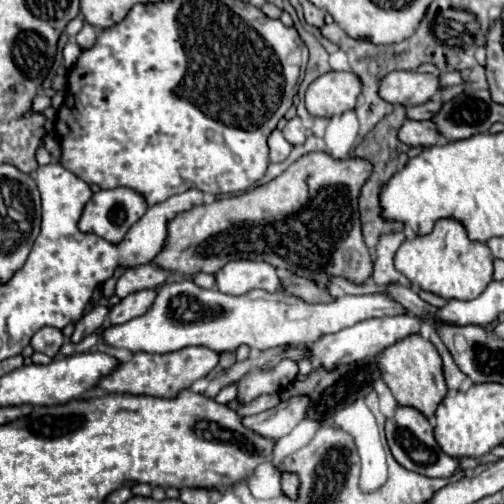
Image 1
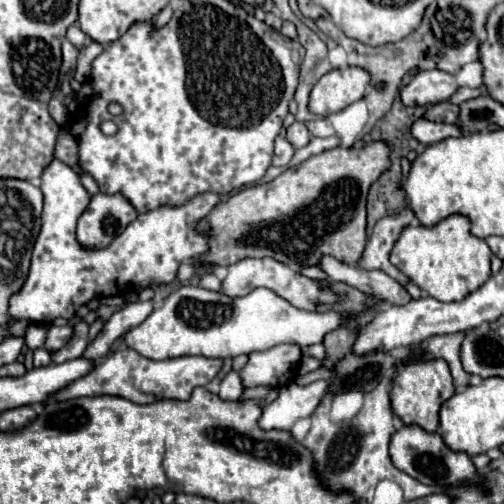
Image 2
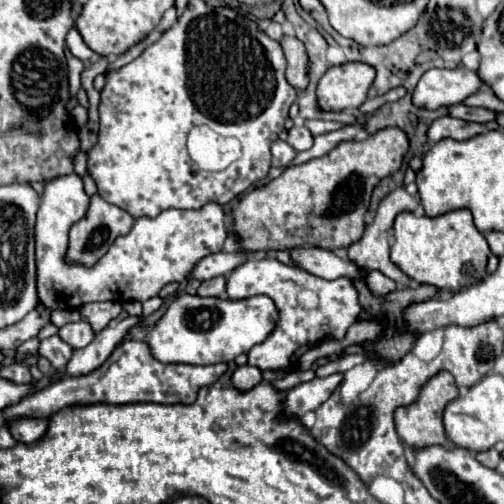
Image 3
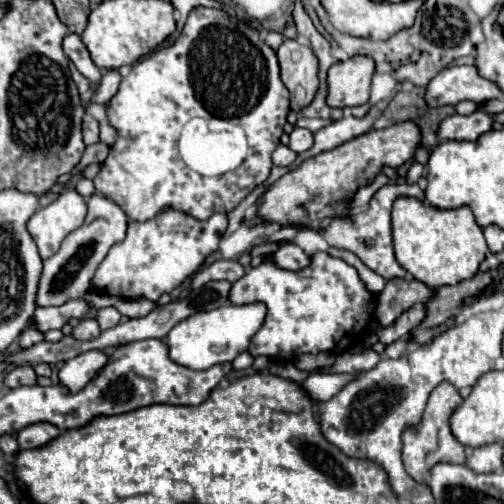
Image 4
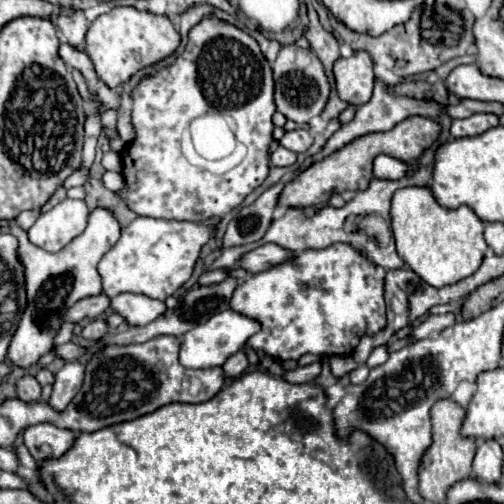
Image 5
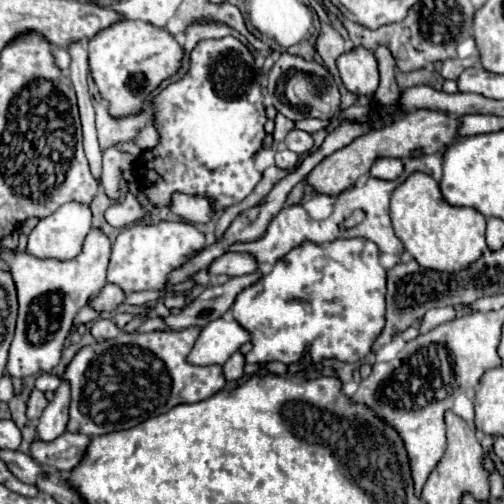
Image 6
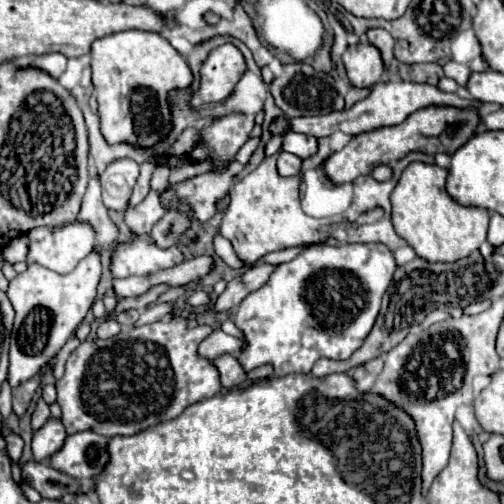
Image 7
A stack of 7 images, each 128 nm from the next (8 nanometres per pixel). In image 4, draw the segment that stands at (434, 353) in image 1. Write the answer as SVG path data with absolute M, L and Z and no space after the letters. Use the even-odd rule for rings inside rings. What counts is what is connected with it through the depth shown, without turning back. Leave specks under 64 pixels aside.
M438 384L426 404L422 422L416 428L408 428L404 432L404 448L402 448L402 458L404 458L404 468L406 472L420 484L428 482L428 474L434 464L446 462L446 464L464 464L466 462L466 452L464 446L456 440L456 436L450 430L450 416L454 410L462 404L462 398L452 384Z

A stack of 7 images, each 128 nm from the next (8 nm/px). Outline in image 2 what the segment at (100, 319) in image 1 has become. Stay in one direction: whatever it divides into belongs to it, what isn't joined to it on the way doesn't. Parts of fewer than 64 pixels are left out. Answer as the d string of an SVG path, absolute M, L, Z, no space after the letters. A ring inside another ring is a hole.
M83 320L77 322L73 327L81 327L76 330L76 336L60 350L52 352L52 362L56 364L62 364L62 362L68 362L68 360L74 360L74 358L80 358L84 348L88 346L88 324Z

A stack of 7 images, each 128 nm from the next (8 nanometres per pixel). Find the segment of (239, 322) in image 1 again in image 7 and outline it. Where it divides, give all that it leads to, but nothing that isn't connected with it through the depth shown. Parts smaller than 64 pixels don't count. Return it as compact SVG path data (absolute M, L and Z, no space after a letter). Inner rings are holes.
M214 330L198 348L200 356L212 360L216 356L222 356L222 354L238 354L242 348L242 340L240 338L234 338L234 336L228 336L224 334L222 330Z

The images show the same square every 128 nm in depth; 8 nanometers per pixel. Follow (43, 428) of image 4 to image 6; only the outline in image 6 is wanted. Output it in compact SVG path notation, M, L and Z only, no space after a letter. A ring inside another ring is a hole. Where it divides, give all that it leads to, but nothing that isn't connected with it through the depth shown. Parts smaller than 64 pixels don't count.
M64 432L64 436L58 436L52 442L36 440L30 446L30 452L38 464L66 472L66 470L74 470L84 460L88 444L90 438L86 434Z

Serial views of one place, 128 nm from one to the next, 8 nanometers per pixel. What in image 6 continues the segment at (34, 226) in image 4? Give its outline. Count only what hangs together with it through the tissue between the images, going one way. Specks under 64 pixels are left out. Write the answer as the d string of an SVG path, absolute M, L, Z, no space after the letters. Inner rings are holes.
M68 202L64 206L60 206L52 216L44 218L38 222L38 226L30 232L28 236L28 254L36 256L36 258L44 258L44 260L72 260L82 252L84 240L88 236L92 228L92 214L90 208L78 202Z

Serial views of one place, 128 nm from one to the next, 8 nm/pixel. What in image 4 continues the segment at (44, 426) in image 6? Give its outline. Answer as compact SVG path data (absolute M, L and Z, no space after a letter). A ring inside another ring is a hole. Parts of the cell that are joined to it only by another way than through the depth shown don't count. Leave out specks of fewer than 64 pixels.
M92 350L92 352L86 352L86 354L80 354L68 362L64 362L64 366L60 368L58 372L58 378L60 378L60 384L70 392L70 394L76 394L80 392L88 380L92 380L92 376L106 364L106 356L98 350Z

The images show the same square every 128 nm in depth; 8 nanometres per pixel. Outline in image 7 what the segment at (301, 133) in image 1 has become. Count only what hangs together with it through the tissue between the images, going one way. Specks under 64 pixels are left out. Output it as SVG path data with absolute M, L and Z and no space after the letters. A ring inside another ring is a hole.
M288 132L288 134L284 136L282 150L284 150L284 152L290 152L290 154L296 154L298 158L306 160L306 158L310 158L310 156L314 156L314 154L318 152L318 142L316 142L314 136Z

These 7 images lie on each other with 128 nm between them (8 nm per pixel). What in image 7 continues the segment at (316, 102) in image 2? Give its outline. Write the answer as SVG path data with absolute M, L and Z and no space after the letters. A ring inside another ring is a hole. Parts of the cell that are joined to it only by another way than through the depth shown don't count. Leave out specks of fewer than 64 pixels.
M370 42L348 46L342 60L350 82L356 84L358 88L372 88L374 84L380 82L380 76L384 72L384 62L380 50Z

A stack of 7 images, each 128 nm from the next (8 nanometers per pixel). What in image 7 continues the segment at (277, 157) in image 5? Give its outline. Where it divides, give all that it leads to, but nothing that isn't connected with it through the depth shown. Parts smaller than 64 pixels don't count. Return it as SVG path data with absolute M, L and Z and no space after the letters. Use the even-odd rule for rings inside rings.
M280 152L278 156L278 174L288 178L288 176L298 176L302 170L302 160L298 156L292 156L288 152Z

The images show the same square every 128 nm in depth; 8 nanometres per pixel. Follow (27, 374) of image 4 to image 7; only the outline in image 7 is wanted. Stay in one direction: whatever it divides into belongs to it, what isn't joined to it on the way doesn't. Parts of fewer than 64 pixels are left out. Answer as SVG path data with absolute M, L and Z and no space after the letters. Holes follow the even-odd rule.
M40 400L32 414L32 430L40 430L48 420L50 420L50 408L44 400Z

